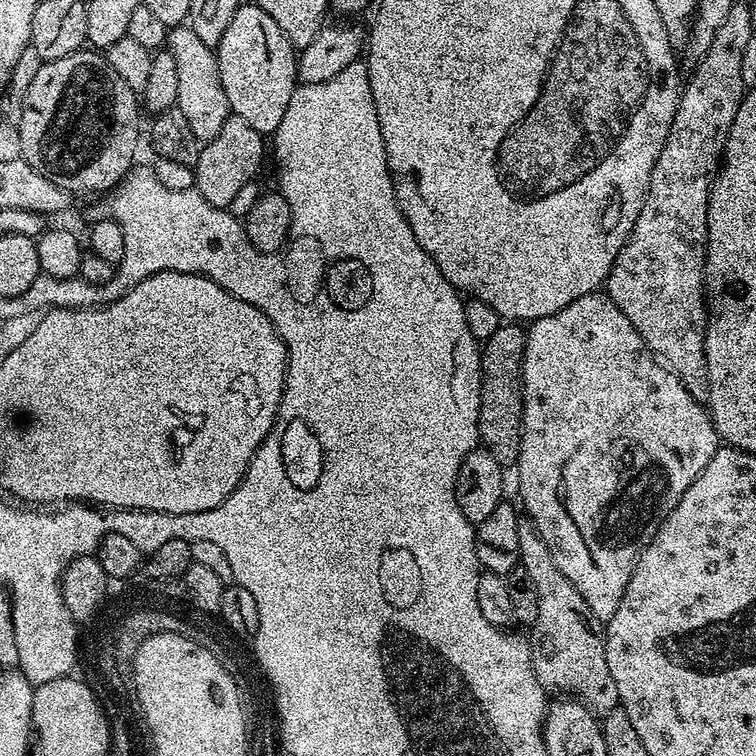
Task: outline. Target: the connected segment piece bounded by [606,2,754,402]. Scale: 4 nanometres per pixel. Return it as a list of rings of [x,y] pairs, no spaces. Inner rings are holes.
[[[744,2],[730,6],[730,14],[726,14],[722,26],[718,26],[718,34],[714,34],[710,50],[706,50],[706,54],[695,61],[692,81],[683,85],[674,122],[670,122],[666,146],[662,154],[658,154],[658,162],[654,162],[654,170],[650,174],[650,186],[646,190],[642,210],[634,222],[634,230],[628,235],[628,241],[622,246],[618,258],[614,258],[614,266],[608,271],[606,281],[606,295],[616,303],[618,310],[622,310],[622,314],[626,314],[626,318],[630,318],[634,330],[638,330],[642,342],[646,342],[652,355],[671,368],[682,386],[686,386],[692,397],[701,402],[708,398],[704,345],[708,325],[704,286],[704,259],[708,249],[708,195],[712,181],[720,171],[720,161],[724,159],[724,147],[730,126],[734,126],[734,114],[738,114],[738,106],[744,100],[746,89],[742,82],[742,54],[753,34],[751,10]]]

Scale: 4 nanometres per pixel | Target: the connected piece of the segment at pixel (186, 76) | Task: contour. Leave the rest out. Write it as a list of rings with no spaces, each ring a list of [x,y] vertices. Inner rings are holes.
[[[176,26],[169,31],[166,50],[174,54],[174,62],[178,62],[178,98],[175,107],[180,108],[182,114],[186,114],[194,138],[202,142],[212,140],[230,117],[226,90],[222,90],[222,74],[218,74],[218,62],[214,49],[206,46],[206,42],[202,42],[202,38],[198,38],[198,34],[194,34],[190,26]]]

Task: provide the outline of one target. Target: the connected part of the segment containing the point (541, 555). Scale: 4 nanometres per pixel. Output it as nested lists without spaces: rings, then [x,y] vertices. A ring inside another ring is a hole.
[[[527,518],[518,522],[518,550],[519,567],[530,574],[538,589],[538,618],[530,626],[530,643],[534,674],[545,693],[575,698],[597,714],[620,707],[618,686],[610,674],[610,666],[606,666],[605,625],[592,613],[590,606],[586,606],[586,598],[574,590],[570,578],[554,566],[550,548]]]

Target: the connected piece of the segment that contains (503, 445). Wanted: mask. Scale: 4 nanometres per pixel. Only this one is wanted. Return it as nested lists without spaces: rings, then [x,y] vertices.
[[[501,322],[490,339],[483,341],[480,349],[480,409],[478,430],[480,444],[498,462],[505,466],[515,465],[522,446],[524,429],[524,383],[522,362],[528,333],[520,322]]]

